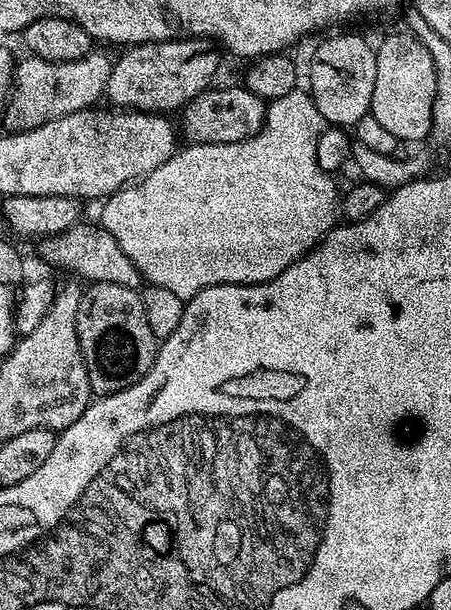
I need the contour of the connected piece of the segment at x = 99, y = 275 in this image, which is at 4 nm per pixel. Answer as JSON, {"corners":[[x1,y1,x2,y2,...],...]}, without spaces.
{"corners":[[79,222,73,224,59,236,52,236,41,241,42,256,54,268,67,268,78,276,83,276,86,282,99,284,100,282,116,282,120,286,128,286,135,290,143,287,144,281,138,267,120,250,120,242,108,234,108,230,97,223,86,224]]}

